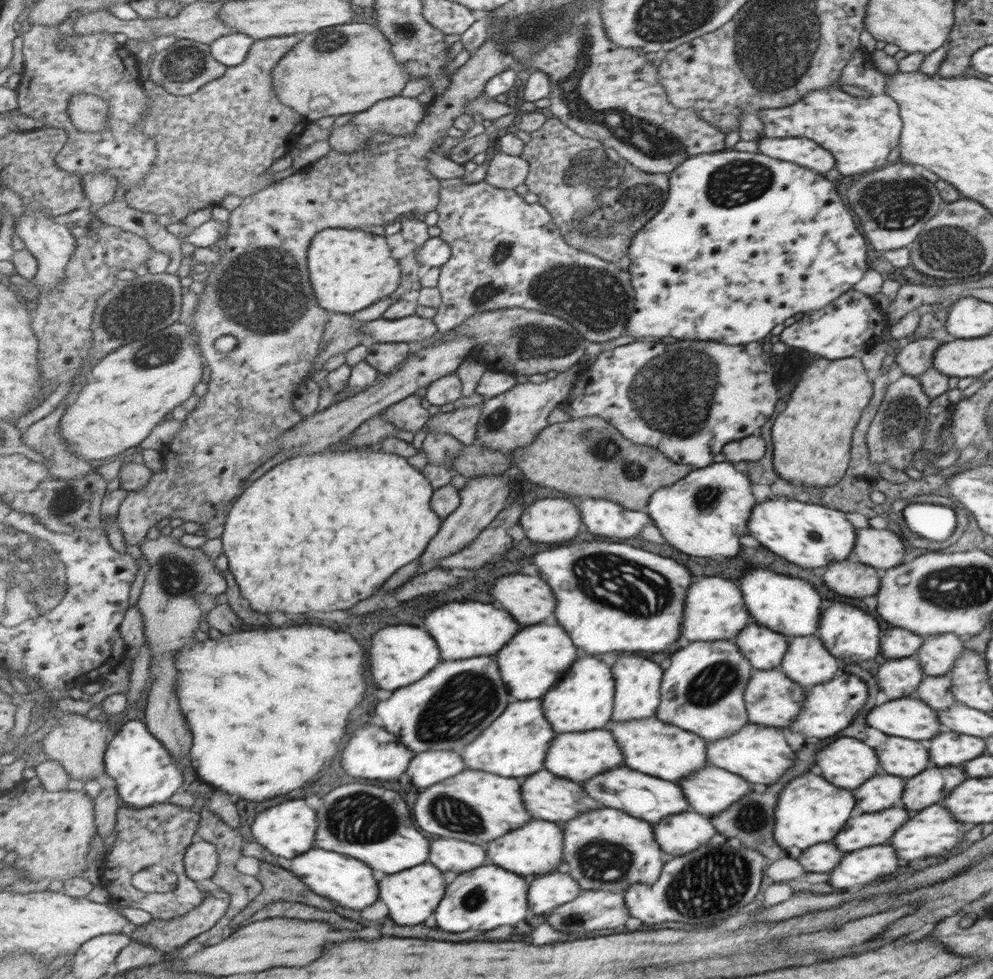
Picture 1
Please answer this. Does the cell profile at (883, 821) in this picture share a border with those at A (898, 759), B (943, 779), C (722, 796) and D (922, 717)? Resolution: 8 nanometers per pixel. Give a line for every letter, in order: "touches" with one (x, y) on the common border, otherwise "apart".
A: apart
B: touches (904, 808)
C: apart
D: apart

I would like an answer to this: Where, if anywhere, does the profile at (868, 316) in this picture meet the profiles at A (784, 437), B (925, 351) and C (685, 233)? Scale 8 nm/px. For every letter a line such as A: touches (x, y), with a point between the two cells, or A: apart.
A: touches (833, 359)
B: apart
C: touches (826, 304)

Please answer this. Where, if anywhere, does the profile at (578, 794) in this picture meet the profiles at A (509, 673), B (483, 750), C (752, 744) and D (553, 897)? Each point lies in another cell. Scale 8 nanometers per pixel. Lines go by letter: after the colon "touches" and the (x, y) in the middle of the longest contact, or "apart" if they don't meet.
A: apart
B: touches (535, 773)
C: apart
D: apart

